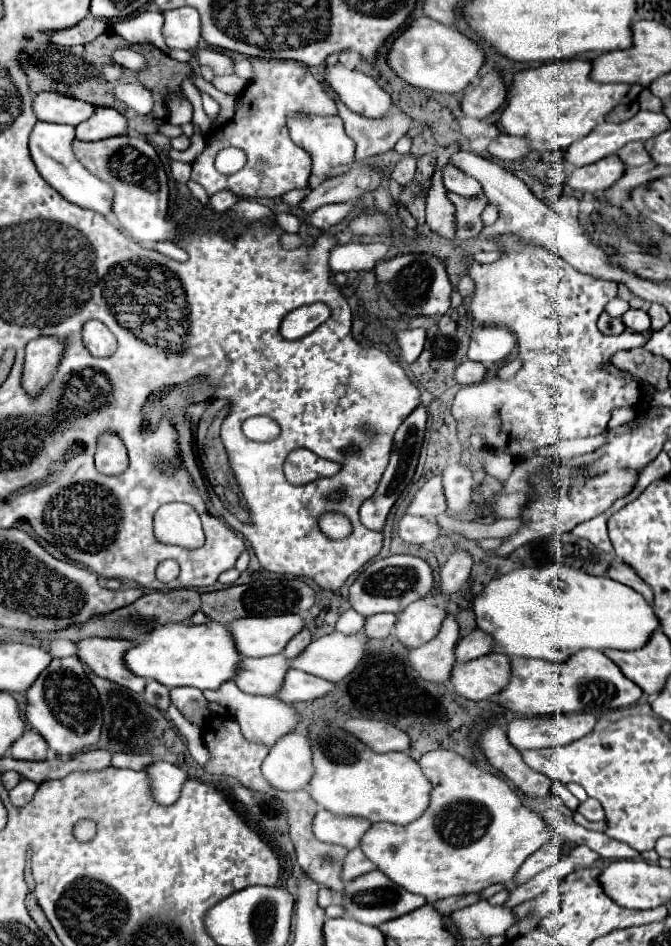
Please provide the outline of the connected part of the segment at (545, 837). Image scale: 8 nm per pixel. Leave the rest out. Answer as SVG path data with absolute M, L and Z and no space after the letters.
M433 750L433 752L427 752L427 754L423 754L423 756L419 758L419 766L421 766L423 774L425 774L425 776L431 780L431 784L433 784L433 794L431 794L431 804L429 804L429 808L423 812L423 816L421 816L419 820L415 820L415 822L411 822L411 824L407 824L407 826L397 826L397 824L389 824L389 822L373 824L373 826L363 834L363 838L361 838L361 844L359 844L359 846L361 846L363 854L365 854L387 878L391 878L395 884L403 886L407 892L413 892L413 894L423 896L429 904L433 904L433 902L437 902L437 900L441 900L441 898L447 898L447 896L459 896L459 894L481 892L483 888L487 888L487 886L491 886L491 884L497 884L497 882L501 882L501 884L509 886L509 890L513 890L515 886L511 886L511 882L513 882L515 872L519 870L519 866L521 866L533 852L537 852L543 844L547 844L547 842L551 840L551 826L547 826L547 822L543 822L543 818L539 818L535 812L523 808L519 796L507 786L507 782L505 782L503 778L479 770L477 766L473 766L471 762L467 762L465 758L461 758L459 754L455 754L455 752L451 752L451 750Z

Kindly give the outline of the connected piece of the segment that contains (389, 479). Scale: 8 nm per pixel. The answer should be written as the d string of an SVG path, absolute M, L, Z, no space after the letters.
M419 404L405 420L403 424L397 428L395 436L393 436L393 450L391 450L391 460L389 460L389 466L379 482L379 488L375 490L375 494L365 500L361 504L361 510L359 510L359 516L361 516L361 522L363 526L371 528L371 530L381 530L383 524L385 524L385 518L391 510L391 506L395 504L395 500L399 498L399 494L405 490L405 486L411 482L413 474L415 474L415 466L417 466L417 460L419 460L419 450L421 450L421 442L423 442L423 432L425 432L425 420L427 420L427 410L423 404Z

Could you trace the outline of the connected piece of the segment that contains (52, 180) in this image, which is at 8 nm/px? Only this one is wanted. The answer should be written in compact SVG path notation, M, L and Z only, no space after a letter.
M37 122L31 138L29 138L29 150L31 158L39 170L39 174L67 200L81 208L89 208L99 214L111 214L113 196L115 190L111 184L99 180L95 174L91 174L73 154L71 142L75 138L75 126L69 124L51 124L51 122Z

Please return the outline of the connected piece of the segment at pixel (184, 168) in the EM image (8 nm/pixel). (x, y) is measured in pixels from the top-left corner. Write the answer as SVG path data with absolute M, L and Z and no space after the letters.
M171 162L170 171L177 182L187 184L187 182L189 182L189 176L191 176L191 164L185 164L185 162Z

